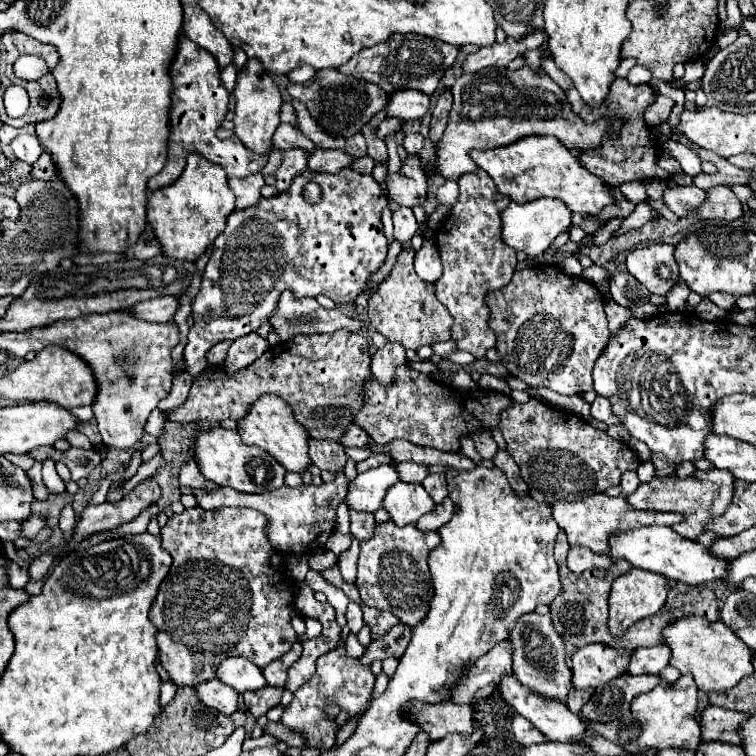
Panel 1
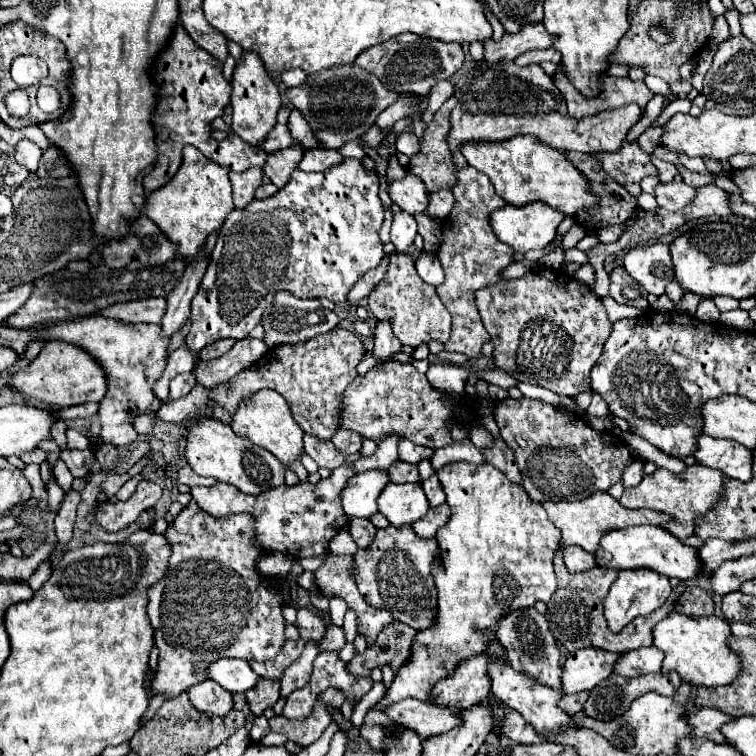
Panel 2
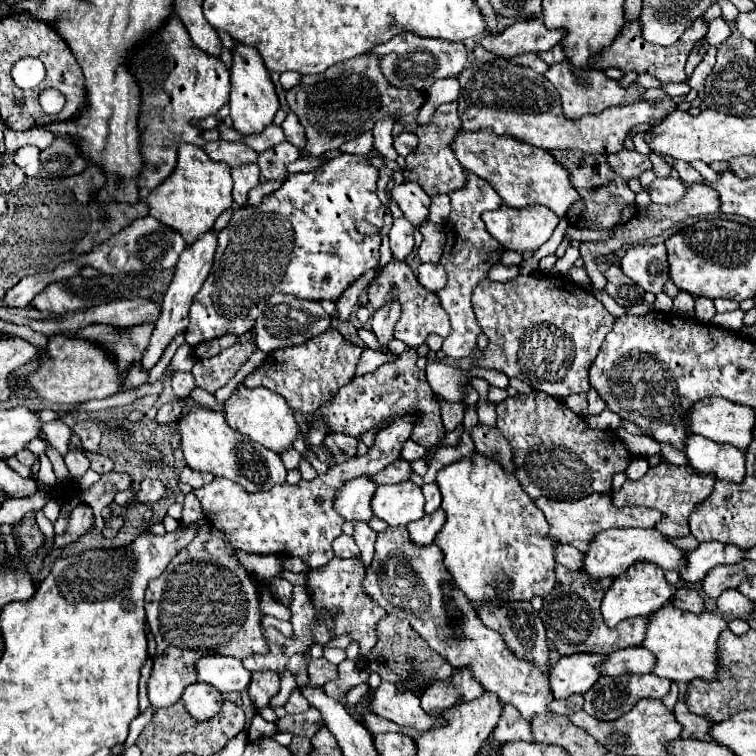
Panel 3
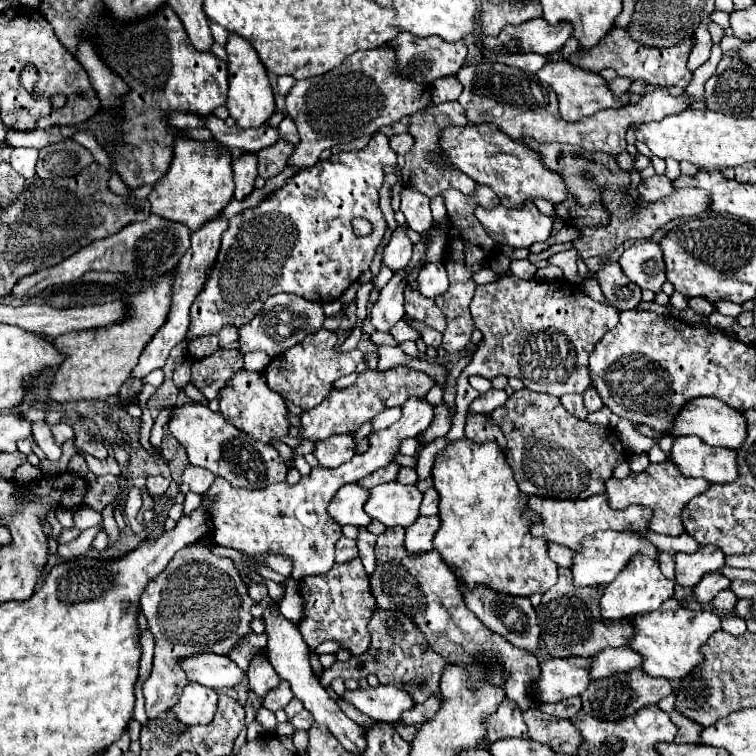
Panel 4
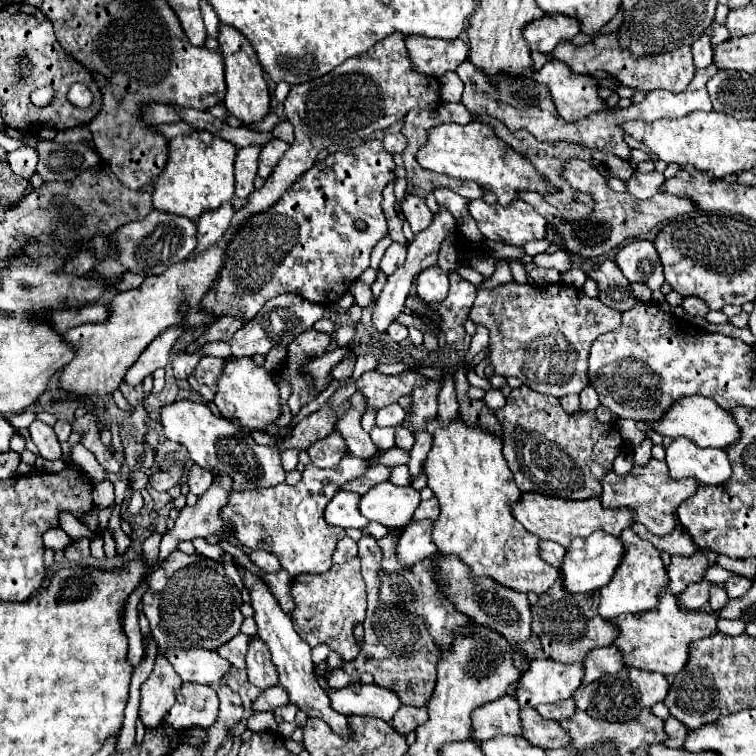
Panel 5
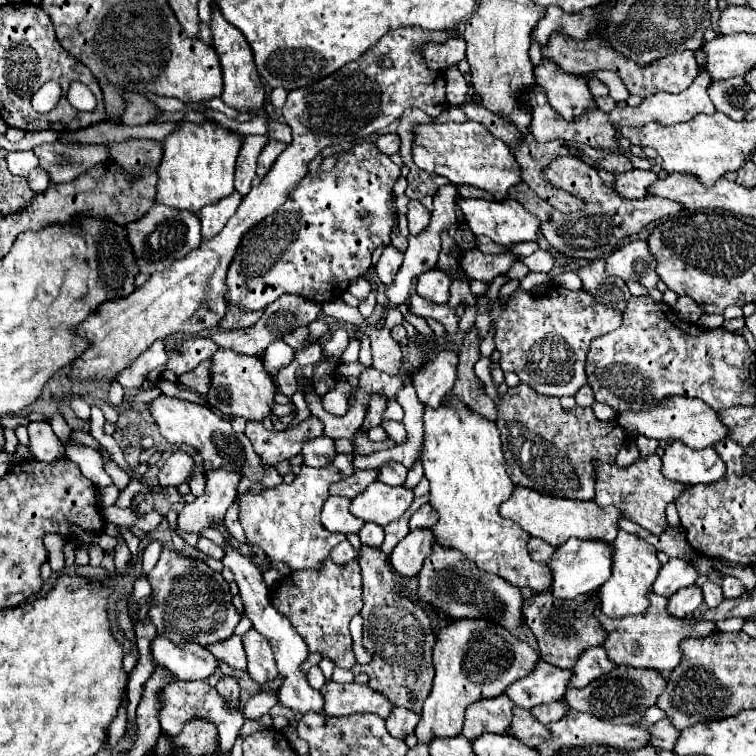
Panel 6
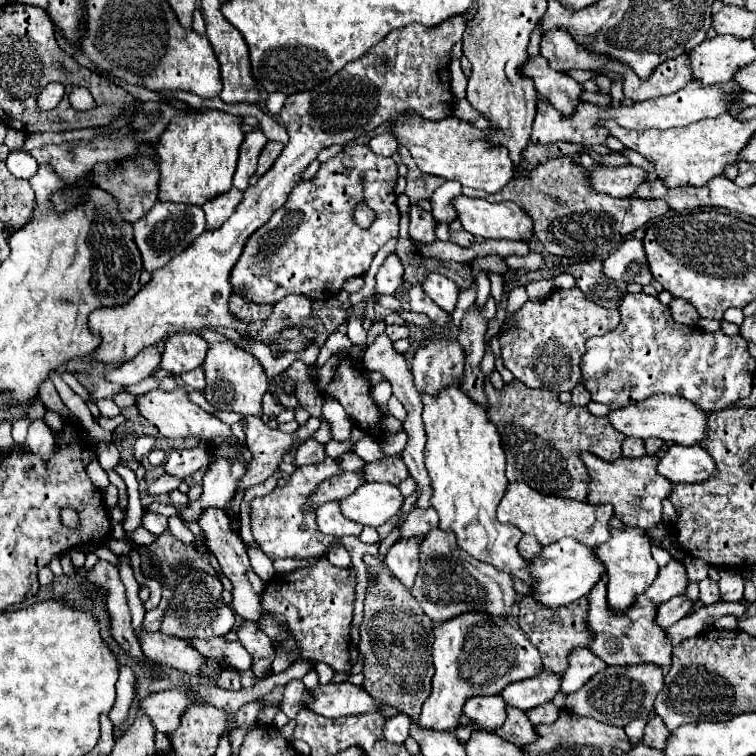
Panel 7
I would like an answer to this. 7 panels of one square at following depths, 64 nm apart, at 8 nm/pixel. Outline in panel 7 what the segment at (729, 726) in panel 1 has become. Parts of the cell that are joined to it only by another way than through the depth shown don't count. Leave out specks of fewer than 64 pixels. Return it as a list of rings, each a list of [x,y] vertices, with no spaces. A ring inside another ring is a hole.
[[[654,718],[654,720],[648,722],[648,726],[646,726],[646,730],[644,730],[642,744],[650,746],[650,748],[664,750],[664,744],[668,742],[668,736],[670,736],[670,730],[666,728],[666,724],[662,724],[660,718]]]

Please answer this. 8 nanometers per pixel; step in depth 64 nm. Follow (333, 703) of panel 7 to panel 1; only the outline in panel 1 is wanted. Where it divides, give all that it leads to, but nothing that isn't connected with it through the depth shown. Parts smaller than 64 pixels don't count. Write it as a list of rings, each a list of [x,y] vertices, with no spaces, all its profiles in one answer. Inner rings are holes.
[[[412,704],[408,716],[412,716],[432,740],[442,740],[448,734],[474,732],[474,708],[466,704]]]

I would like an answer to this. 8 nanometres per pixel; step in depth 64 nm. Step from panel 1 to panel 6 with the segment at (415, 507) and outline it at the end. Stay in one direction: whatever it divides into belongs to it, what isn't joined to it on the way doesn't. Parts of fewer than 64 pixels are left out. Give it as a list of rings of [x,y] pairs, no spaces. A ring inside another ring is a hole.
[[[384,482],[370,484],[360,496],[352,500],[352,514],[364,522],[374,522],[386,526],[400,520],[404,512],[412,506],[414,492],[404,486],[388,486]]]

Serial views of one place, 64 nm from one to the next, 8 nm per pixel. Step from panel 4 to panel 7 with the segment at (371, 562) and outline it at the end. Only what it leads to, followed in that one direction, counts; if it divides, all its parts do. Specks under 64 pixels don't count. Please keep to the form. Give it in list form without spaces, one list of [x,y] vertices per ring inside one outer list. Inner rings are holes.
[[[382,568],[376,576],[368,574],[368,588],[364,596],[364,622],[360,626],[358,648],[364,654],[364,688],[382,704],[388,704],[412,718],[420,716],[420,708],[430,694],[430,682],[434,676],[432,666],[432,620],[416,604],[416,598],[398,580],[388,576],[388,568]]]

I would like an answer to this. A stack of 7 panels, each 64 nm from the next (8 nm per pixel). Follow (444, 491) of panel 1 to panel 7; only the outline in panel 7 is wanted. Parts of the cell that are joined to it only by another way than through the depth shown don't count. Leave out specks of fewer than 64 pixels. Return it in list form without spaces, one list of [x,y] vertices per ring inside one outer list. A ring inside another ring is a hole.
[[[418,508],[406,518],[402,526],[402,538],[410,538],[416,534],[428,534],[430,528],[434,528],[436,524],[438,524],[438,514],[434,508]]]

